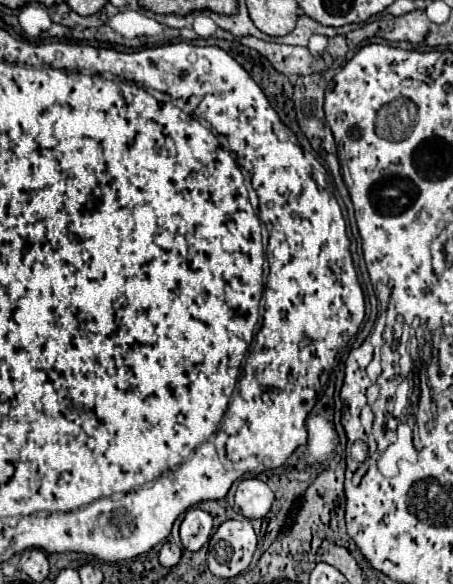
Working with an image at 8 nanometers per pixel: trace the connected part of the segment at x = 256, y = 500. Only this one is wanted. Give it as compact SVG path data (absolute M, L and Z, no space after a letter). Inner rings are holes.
M248 477L238 485L234 503L239 513L242 513L246 519L260 519L270 511L274 503L274 493L264 481Z

